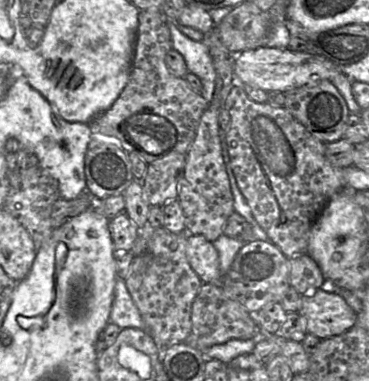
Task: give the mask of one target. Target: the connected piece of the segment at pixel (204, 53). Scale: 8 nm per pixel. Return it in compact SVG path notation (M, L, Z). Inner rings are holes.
M167 19L172 47L184 57L188 71L201 80L201 94L210 102L215 90L216 71L209 47L204 42L193 41L184 35L174 24L174 20L177 19Z

